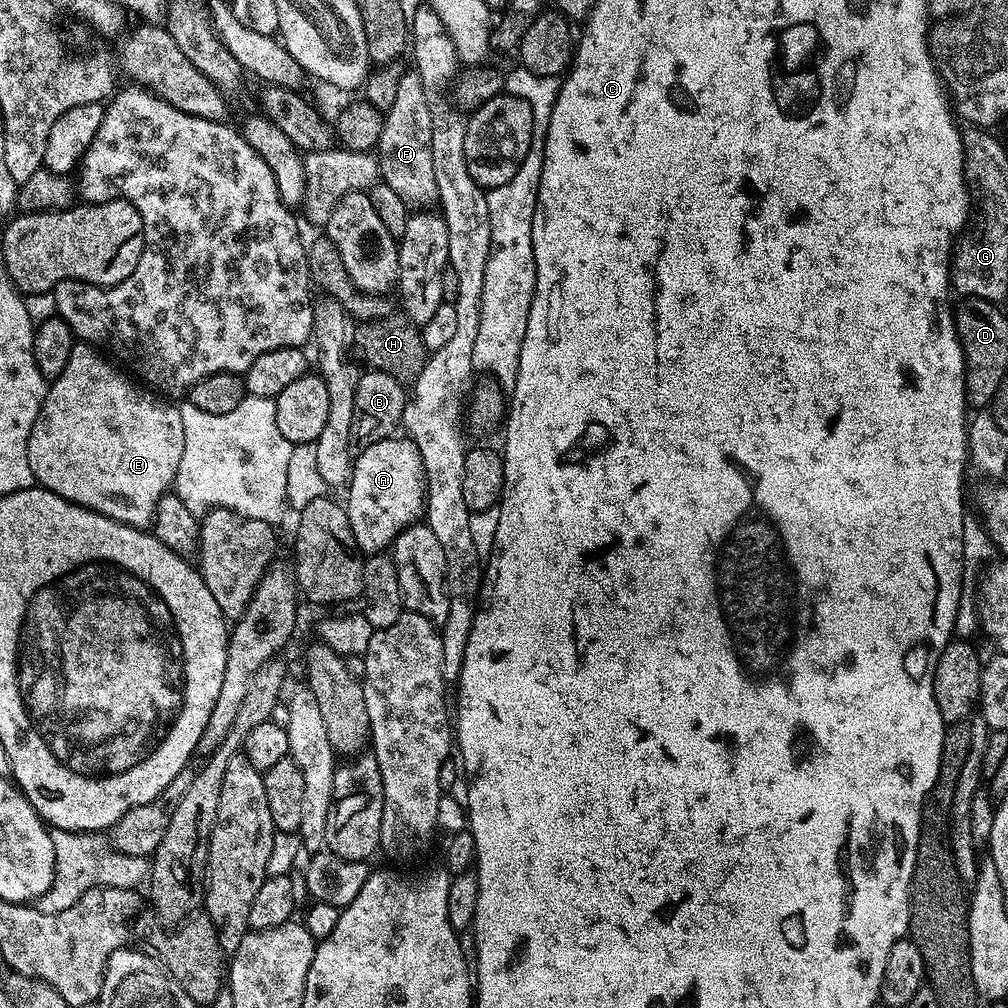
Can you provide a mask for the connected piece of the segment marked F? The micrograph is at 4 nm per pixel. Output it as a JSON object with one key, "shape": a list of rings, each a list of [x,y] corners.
{"shape":[[[405,71],[398,83],[398,94],[395,95],[394,104],[384,112],[384,125],[378,145],[378,172],[382,183],[390,186],[398,198],[410,210],[428,210],[439,201],[438,182],[434,180],[434,158],[430,158],[430,138],[434,127],[432,120],[432,104],[428,101],[429,89],[425,88],[419,71]]]}

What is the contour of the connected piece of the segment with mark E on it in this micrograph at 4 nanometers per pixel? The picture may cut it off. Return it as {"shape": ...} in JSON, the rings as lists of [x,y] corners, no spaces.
{"shape":[[[83,342],[73,343],[72,349],[70,350],[70,362],[66,362],[66,370],[62,370],[62,374],[58,374],[56,379],[48,384],[48,393],[45,394],[45,400],[42,402],[42,410],[30,430],[30,438],[28,439],[28,461],[30,462],[32,478],[39,487],[50,490],[62,498],[66,498],[71,504],[88,508],[91,512],[97,512],[106,518],[117,520],[131,528],[148,530],[153,527],[153,521],[156,518],[156,509],[159,506],[160,500],[170,492],[170,489],[176,483],[178,462],[182,462],[182,446],[184,445],[182,414],[175,403],[161,398],[155,391],[149,390],[144,386],[135,388],[119,372],[121,369],[115,363],[112,363],[113,365],[107,364],[99,355],[103,356],[91,344]]]}

